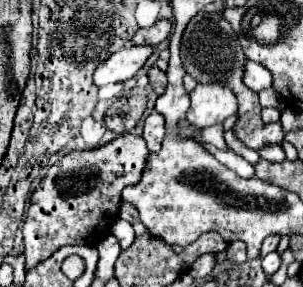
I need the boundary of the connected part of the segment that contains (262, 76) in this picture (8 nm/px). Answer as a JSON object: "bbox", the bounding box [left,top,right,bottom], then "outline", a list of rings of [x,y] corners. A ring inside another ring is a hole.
{"bbox":[244,60,272,92],"outline":[[[248,60],[246,70],[244,70],[244,84],[254,92],[262,92],[272,86],[272,74],[260,64],[254,64]]]}

